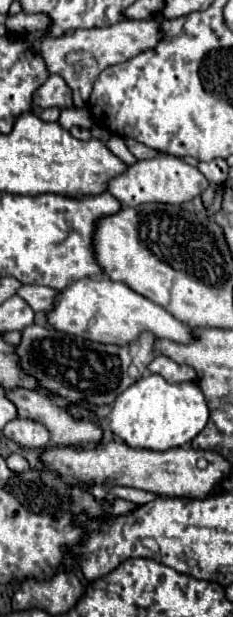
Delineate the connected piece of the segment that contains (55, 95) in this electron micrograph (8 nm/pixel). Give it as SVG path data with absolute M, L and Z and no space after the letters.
M48 75L48 79L34 91L32 103L38 109L46 109L46 107L66 109L72 107L72 95L60 75Z

